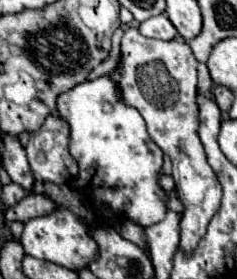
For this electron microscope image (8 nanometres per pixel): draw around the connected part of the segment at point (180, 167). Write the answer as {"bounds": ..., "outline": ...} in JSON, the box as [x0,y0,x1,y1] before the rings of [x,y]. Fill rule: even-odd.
{"bounds":[119,26,221,252],"outline":[[[135,26],[125,30],[121,40],[121,66],[119,86],[125,102],[139,110],[147,124],[147,132],[153,142],[173,162],[173,180],[177,196],[183,204],[181,212],[181,248],[191,252],[207,232],[207,224],[221,206],[221,184],[207,164],[205,150],[197,136],[199,112],[197,112],[197,60],[185,42],[177,36],[173,40],[153,40],[139,34]]]}

